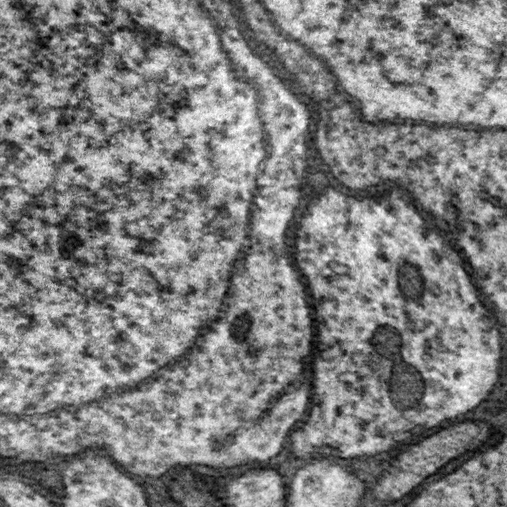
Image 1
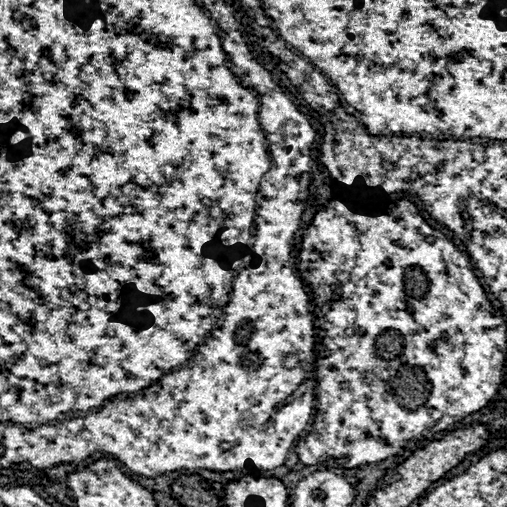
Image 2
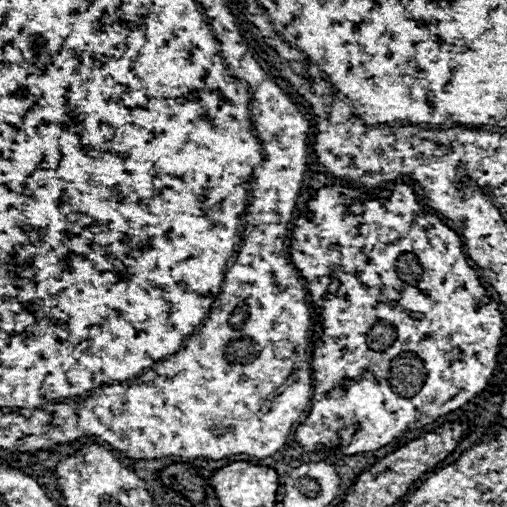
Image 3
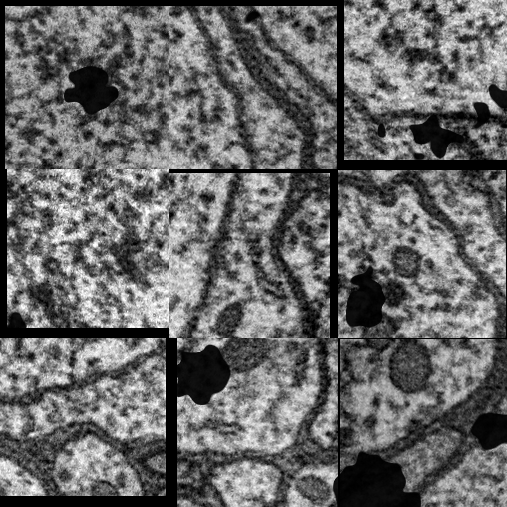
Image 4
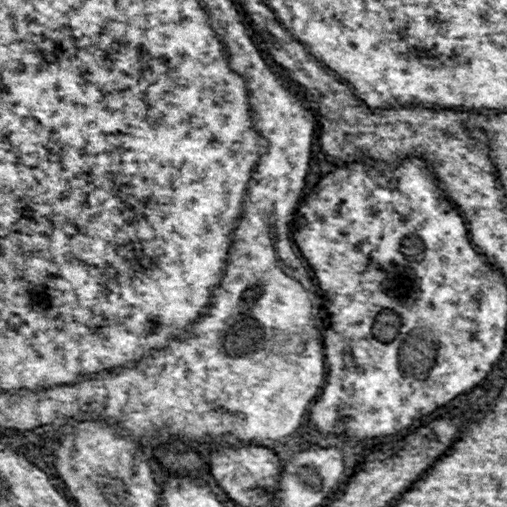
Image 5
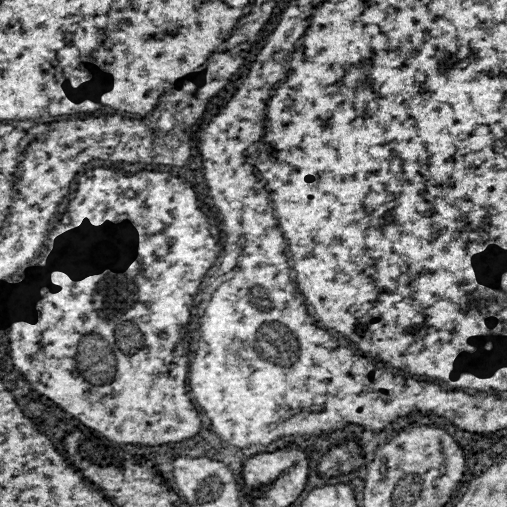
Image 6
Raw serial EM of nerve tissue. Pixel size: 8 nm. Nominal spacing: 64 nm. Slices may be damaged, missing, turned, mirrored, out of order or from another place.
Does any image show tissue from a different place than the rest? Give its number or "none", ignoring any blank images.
none

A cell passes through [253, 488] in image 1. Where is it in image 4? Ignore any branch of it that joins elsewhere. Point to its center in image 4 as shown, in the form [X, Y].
[248, 488]

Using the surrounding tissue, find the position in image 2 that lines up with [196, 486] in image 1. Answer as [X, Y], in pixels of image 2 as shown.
[204, 492]

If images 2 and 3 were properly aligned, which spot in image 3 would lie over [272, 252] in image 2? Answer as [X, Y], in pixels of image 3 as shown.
[267, 243]

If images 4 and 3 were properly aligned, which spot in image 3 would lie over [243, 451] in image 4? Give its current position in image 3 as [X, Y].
[237, 450]

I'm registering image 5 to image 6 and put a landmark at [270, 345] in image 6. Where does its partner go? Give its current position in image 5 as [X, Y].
[244, 335]

